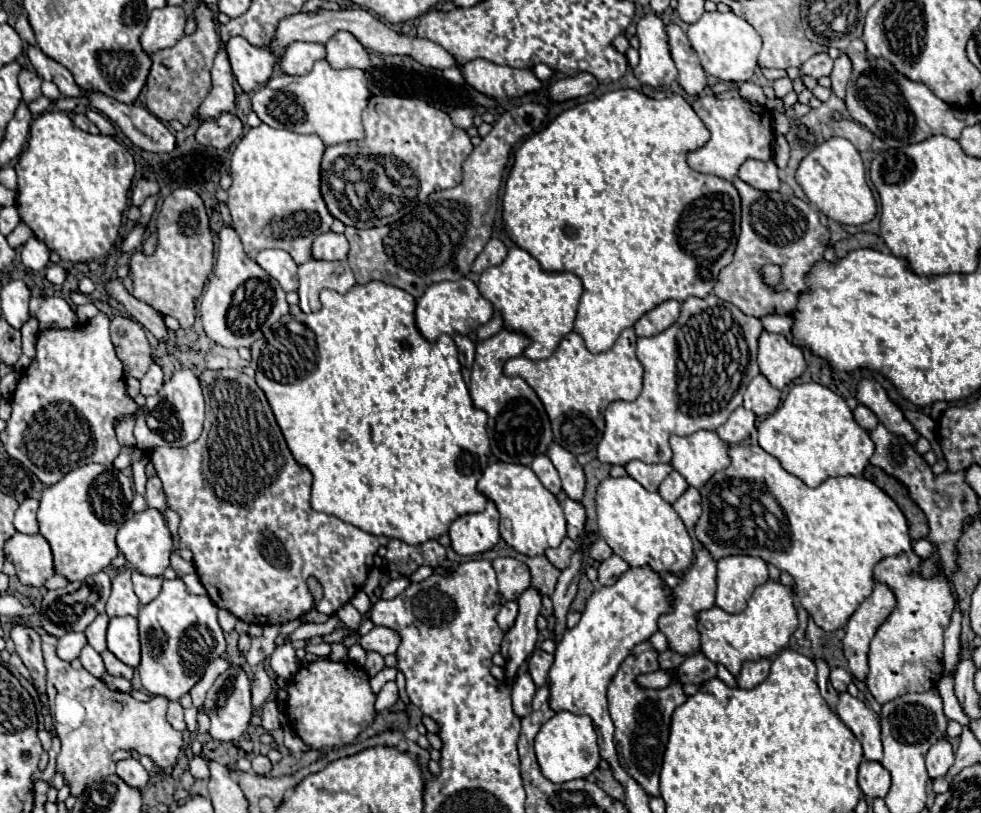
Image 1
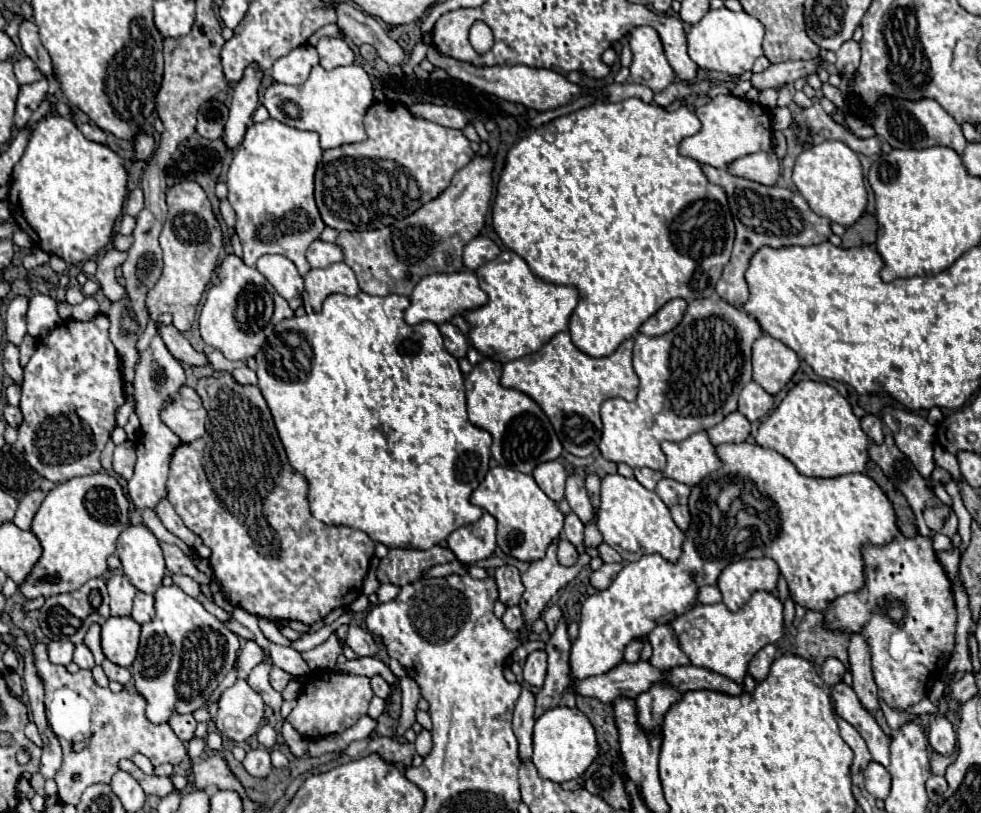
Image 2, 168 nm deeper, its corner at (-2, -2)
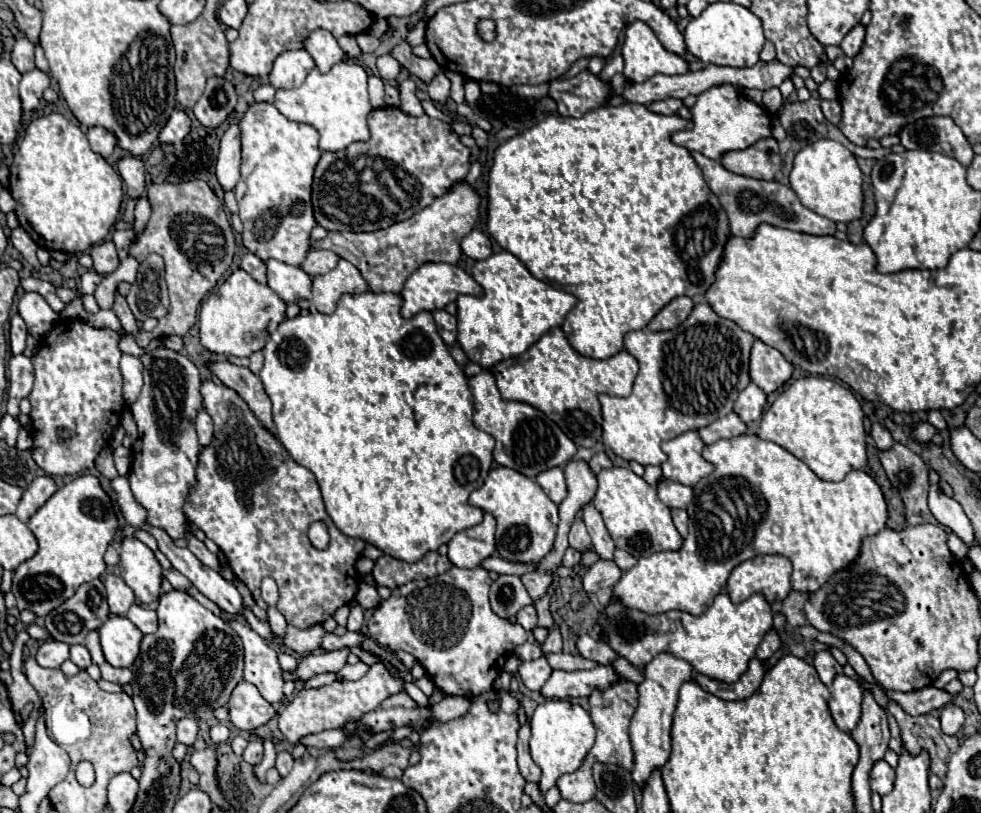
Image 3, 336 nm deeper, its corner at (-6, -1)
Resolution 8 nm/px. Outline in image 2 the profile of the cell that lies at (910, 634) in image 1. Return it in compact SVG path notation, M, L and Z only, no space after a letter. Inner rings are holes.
M899 536L897 540L881 548L865 546L863 562L865 562L865 588L857 594L839 596L825 612L825 622L829 628L839 630L841 616L849 616L849 620L845 622L847 632L861 632L869 642L873 676L879 688L879 698L889 708L905 712L909 706L927 698L929 690L939 680L939 674L943 666L949 662L949 656L953 652L957 612L955 612L951 582L943 572L941 564L937 562L935 552L931 550L931 538L925 536L915 536L915 538Z

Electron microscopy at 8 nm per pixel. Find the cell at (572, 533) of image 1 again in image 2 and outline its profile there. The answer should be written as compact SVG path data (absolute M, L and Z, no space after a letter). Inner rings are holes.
M567 514L565 516L565 530L563 530L563 536L575 544L575 546L581 546L583 544L583 522L577 518L577 514Z

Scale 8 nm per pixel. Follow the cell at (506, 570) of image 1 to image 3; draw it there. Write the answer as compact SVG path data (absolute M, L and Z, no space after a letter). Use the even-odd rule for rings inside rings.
M499 575L499 579L493 581L489 591L489 601L493 613L499 615L501 619L511 619L517 615L521 607L533 603L521 579L513 575Z

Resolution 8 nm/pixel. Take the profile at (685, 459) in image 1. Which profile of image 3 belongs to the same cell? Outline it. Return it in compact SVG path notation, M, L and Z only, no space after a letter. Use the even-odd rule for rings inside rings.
M685 431L675 439L663 441L661 449L667 453L667 461L661 465L663 477L693 487L699 479L713 473L713 465L701 455L703 447L705 443L697 431Z

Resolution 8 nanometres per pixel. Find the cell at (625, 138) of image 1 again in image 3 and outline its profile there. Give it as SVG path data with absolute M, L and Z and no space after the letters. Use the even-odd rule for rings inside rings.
M623 103L617 107L597 107L585 113L581 119L575 117L547 117L535 127L517 133L509 141L501 143L493 155L493 167L489 169L487 183L487 231L499 243L501 249L513 253L533 277L575 295L577 305L565 315L561 325L569 345L583 357L591 359L609 359L623 349L623 337L629 331L645 329L647 323L675 297L701 297L715 279L715 269L723 255L723 245L729 239L729 221L719 203L719 199L707 187L701 169L689 155L685 147L679 147L671 141L671 135L681 129L689 129L691 123L679 115L657 115L639 103Z

